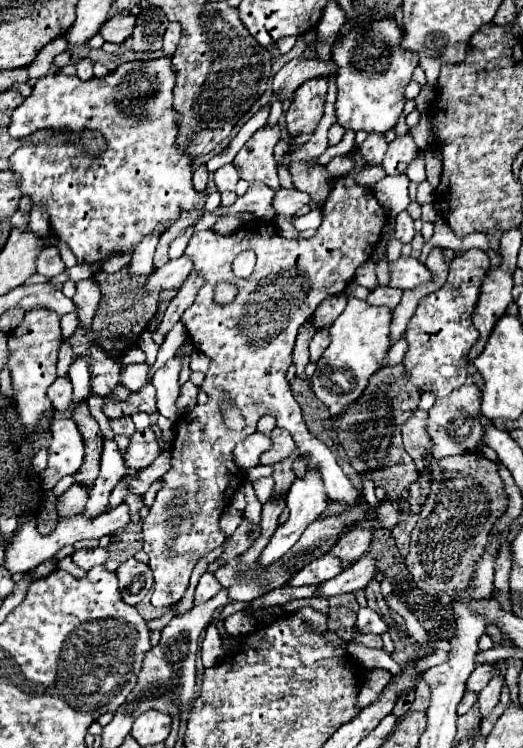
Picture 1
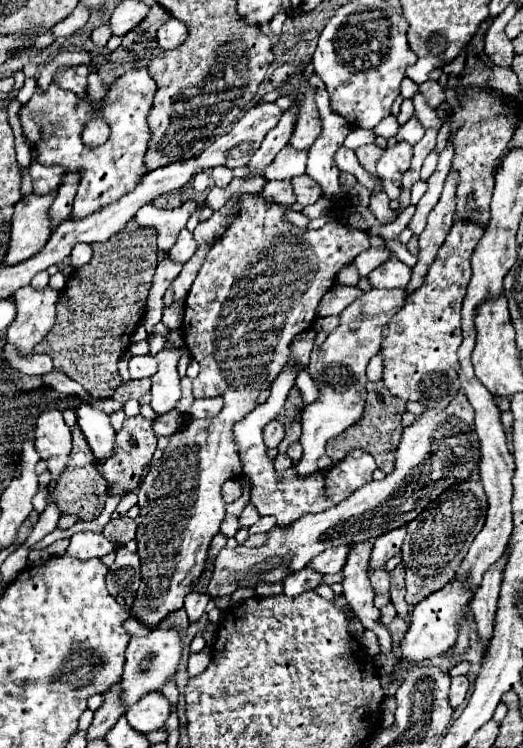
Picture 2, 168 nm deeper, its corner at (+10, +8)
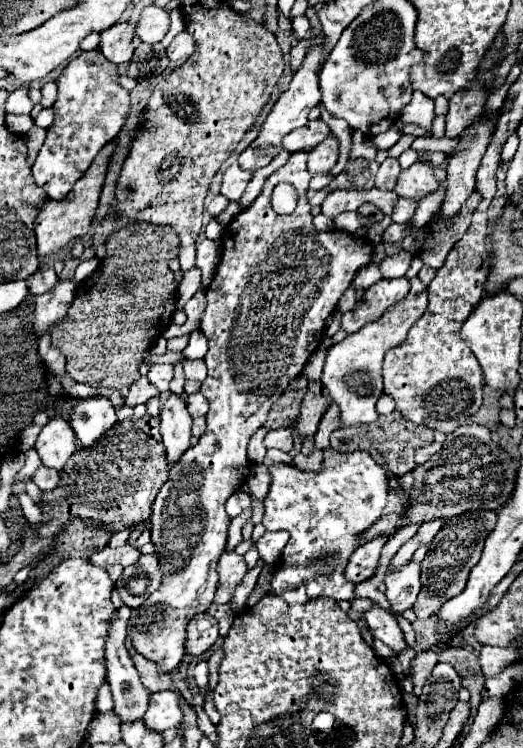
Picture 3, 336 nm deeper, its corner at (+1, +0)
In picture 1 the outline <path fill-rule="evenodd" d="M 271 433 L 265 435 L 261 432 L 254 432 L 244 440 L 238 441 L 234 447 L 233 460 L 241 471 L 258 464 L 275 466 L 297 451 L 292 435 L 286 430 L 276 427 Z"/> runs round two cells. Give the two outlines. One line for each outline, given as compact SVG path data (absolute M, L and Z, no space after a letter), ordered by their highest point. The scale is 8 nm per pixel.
M276 427L271 433L269 436L272 441L272 446L260 455L260 465L275 466L275 464L283 462L285 458L289 458L294 451L297 451L297 446L294 443L292 435L286 430L281 430Z
M254 432L244 440L238 441L238 444L234 447L233 460L241 468L241 471L250 469L259 464L260 455L265 450L269 450L271 446L272 441L269 435Z

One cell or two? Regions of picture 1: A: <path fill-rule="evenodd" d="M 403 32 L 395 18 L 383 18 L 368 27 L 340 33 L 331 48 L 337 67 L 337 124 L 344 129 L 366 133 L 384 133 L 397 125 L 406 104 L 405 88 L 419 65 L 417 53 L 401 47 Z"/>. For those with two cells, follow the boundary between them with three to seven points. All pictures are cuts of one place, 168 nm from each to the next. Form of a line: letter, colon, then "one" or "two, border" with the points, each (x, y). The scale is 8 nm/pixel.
A: one

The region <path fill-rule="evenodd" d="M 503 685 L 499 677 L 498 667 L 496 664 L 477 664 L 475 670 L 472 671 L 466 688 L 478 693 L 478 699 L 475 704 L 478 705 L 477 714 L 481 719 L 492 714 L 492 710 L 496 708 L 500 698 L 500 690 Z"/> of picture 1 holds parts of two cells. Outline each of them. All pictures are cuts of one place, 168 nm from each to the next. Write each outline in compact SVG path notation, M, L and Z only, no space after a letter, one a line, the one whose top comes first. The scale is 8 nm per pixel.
M477 664L475 670L472 671L468 681L466 682L466 688L468 690L479 693L484 687L490 683L490 679L493 678L493 675L496 675L498 672L498 667L496 664Z
M499 673L493 675L493 678L490 679L490 683L478 693L478 699L475 704L478 705L477 714L481 719L486 718L492 714L492 710L496 708L500 698L500 690L503 685Z

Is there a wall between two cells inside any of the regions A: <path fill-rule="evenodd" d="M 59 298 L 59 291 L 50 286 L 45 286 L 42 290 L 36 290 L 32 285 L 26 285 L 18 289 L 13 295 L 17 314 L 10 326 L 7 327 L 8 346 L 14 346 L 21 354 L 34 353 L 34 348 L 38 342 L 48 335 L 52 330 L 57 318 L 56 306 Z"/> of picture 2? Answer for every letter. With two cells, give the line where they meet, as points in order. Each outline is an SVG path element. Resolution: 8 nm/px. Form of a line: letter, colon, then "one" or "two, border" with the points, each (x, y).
A: one

